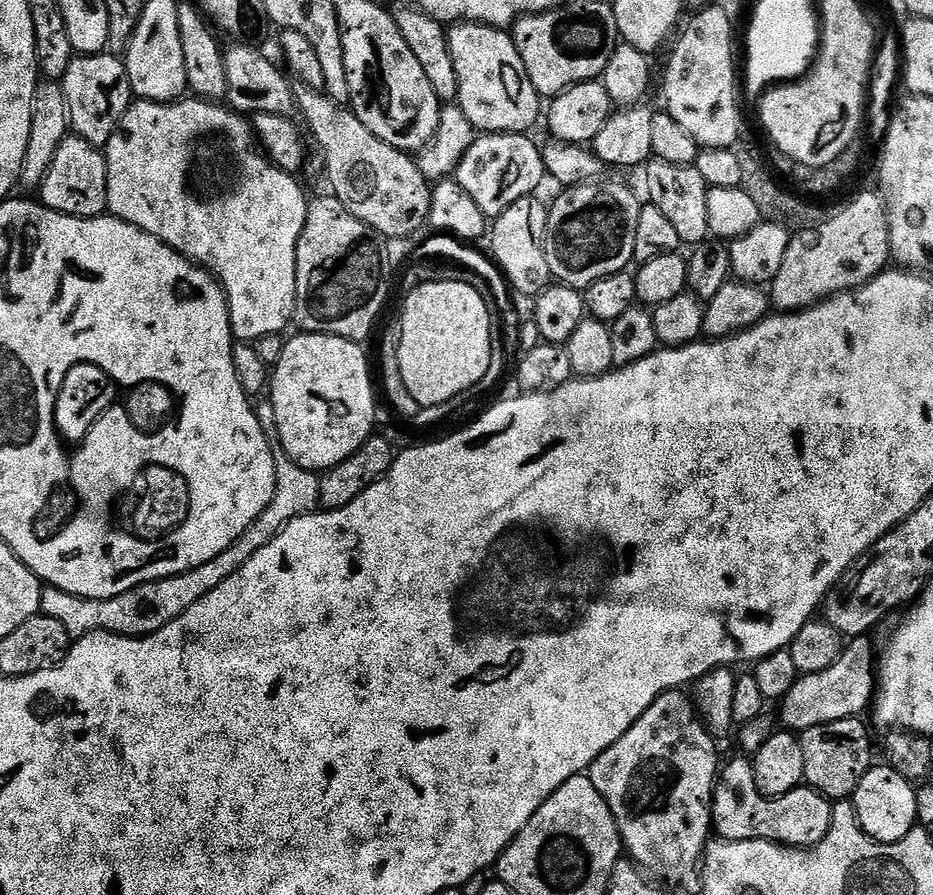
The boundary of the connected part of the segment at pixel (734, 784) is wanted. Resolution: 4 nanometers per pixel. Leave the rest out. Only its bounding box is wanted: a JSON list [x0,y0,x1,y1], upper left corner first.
[712,759,833,850]

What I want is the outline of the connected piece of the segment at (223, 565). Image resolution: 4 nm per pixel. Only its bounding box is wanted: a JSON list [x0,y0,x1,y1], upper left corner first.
[138,438,321,634]

